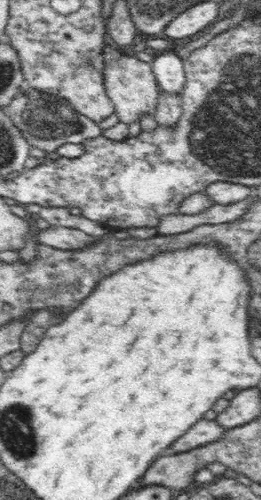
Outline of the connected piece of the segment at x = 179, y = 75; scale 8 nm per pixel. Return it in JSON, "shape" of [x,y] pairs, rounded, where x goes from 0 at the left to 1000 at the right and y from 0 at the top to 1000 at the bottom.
{"shape":[[[648,96],[586,116],[582,142],[613,176],[655,190],[690,192],[713,164],[705,122],[674,100]]]}

